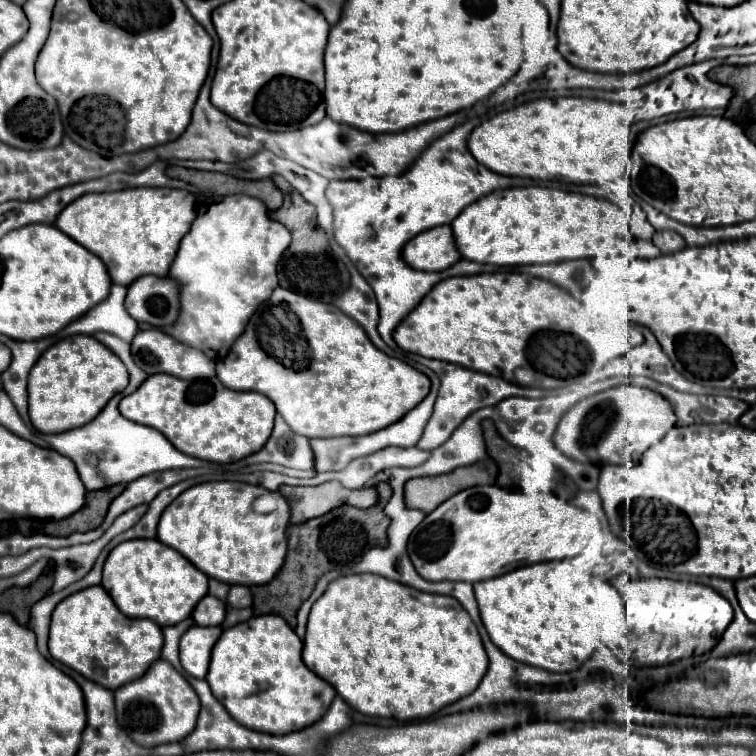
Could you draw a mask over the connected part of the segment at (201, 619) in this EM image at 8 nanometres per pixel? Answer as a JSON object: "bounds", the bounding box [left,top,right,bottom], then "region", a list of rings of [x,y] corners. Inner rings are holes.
{"bounds":[191,596,227,626],"region":[[[205,596],[205,598],[201,598],[201,602],[197,604],[197,608],[193,610],[191,616],[193,616],[195,624],[199,624],[199,626],[217,626],[225,618],[225,608],[227,608],[227,604],[223,600]]]}

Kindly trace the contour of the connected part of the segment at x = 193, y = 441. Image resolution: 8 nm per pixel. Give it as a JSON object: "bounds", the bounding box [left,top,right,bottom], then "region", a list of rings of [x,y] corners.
{"bounds":[119,374,275,464],"region":[[[169,374],[149,376],[133,394],[119,402],[125,418],[157,428],[177,450],[217,464],[237,462],[263,448],[273,430],[275,406],[259,392],[223,388],[217,378],[181,380]]]}

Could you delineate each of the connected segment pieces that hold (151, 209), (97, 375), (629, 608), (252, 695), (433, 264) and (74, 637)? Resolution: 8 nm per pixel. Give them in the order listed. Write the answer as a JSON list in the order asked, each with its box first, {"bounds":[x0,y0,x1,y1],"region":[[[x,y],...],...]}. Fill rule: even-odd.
[{"bounds":[55,188,195,286],"region":[[[129,188],[121,192],[83,194],[57,218],[55,226],[99,256],[113,284],[129,286],[145,274],[167,276],[181,238],[195,220],[195,194],[171,188]]]},{"bounds":[29,336,127,434],"region":[[[69,336],[41,354],[29,372],[31,424],[45,434],[65,432],[93,420],[97,412],[127,386],[127,368],[93,336]]]},{"bounds":[601,574,733,666],"region":[[[619,574],[613,586],[621,594],[625,616],[613,620],[601,640],[627,664],[661,666],[691,654],[705,654],[719,642],[733,620],[731,604],[713,588],[697,582],[669,578],[629,580],[627,574]]]},{"bounds":[205,614,335,734],"region":[[[277,614],[253,616],[247,622],[235,624],[221,634],[217,644],[213,646],[211,664],[205,680],[209,682],[213,696],[221,700],[221,704],[239,724],[267,734],[289,734],[295,730],[303,730],[313,722],[317,722],[327,712],[329,704],[335,698],[335,690],[331,684],[315,676],[303,664],[301,648],[303,648],[303,642],[281,616]]]},{"bounds":[403,226,461,272],"region":[[[437,226],[417,234],[403,248],[403,258],[409,266],[425,272],[441,272],[461,260],[453,244],[451,226]]]},{"bounds":[51,586,161,690],"region":[[[89,586],[87,590],[67,596],[61,604],[57,604],[51,616],[51,656],[109,690],[117,690],[121,684],[141,678],[159,658],[161,646],[161,628],[155,622],[127,618],[121,614],[101,586]]]}]

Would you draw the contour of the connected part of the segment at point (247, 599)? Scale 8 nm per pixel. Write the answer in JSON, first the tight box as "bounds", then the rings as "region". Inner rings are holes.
{"bounds":[227,586,251,608],"region":[[[231,586],[227,594],[227,604],[233,608],[249,608],[251,600],[251,590],[247,586]]]}

